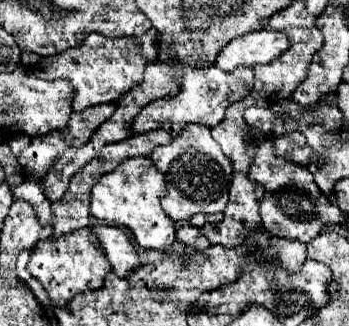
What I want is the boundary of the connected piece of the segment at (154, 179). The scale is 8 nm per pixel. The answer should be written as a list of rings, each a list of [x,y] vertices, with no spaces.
[[[147,155],[129,157],[117,169],[105,173],[91,191],[91,215],[97,219],[123,225],[133,231],[135,241],[143,249],[167,249],[175,241],[175,227],[165,219],[165,211],[159,201],[165,197],[167,185],[161,171],[157,171],[153,159]]]

